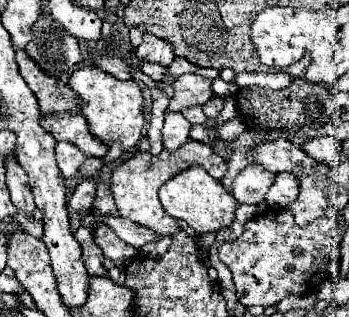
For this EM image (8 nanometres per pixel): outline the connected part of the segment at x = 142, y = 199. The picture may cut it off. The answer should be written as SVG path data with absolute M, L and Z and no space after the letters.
M186 142L184 146L180 146L176 152L168 152L168 150L162 150L158 156L150 154L150 152L136 152L128 162L120 164L114 174L112 174L112 194L114 194L114 200L116 200L116 206L120 210L120 216L122 218L128 218L132 222L138 222L146 228L152 228L156 230L158 236L172 236L176 234L178 230L178 222L168 216L158 200L158 190L160 186L174 178L176 174L184 172L186 168L190 166L196 166L200 164L212 178L220 180L226 172L226 162L220 160L220 156L212 154L212 148L208 144L202 144L202 142Z

